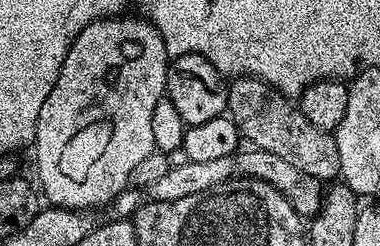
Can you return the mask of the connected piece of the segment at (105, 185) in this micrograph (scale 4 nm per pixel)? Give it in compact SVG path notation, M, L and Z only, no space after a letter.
M109 17L99 19L82 33L78 33L76 40L70 45L66 53L66 61L62 61L62 69L58 81L54 81L54 89L50 89L50 97L42 104L42 113L38 113L36 122L36 138L34 148L36 147L36 175L40 178L39 186L42 188L42 195L51 206L65 207L75 211L91 211L93 209L103 209L107 207L110 201L121 195L123 191L129 190L132 181L132 171L146 161L146 157L153 154L154 151L154 132L150 130L150 116L154 113L154 105L158 105L160 99L165 98L164 82L168 76L168 64L170 56L168 50L164 47L162 37L158 29L147 18L124 19L128 17Z

